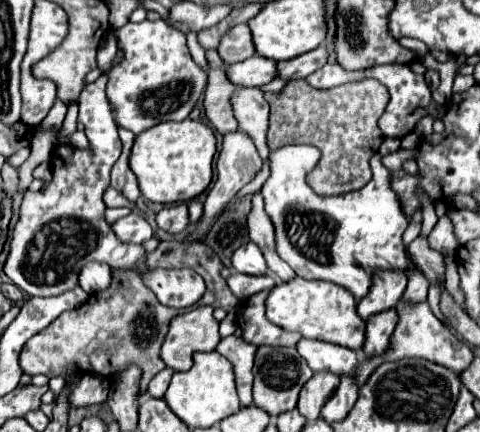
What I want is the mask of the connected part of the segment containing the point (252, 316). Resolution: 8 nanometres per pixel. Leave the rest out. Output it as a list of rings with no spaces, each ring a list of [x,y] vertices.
[[[263,290],[263,292],[247,298],[247,302],[241,306],[241,310],[237,314],[237,324],[243,332],[243,340],[253,346],[263,346],[263,344],[295,346],[297,340],[301,338],[301,334],[287,332],[265,318],[265,298],[267,296],[269,296],[269,290]]]

